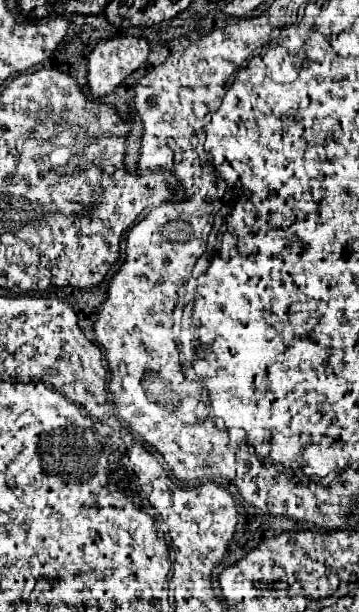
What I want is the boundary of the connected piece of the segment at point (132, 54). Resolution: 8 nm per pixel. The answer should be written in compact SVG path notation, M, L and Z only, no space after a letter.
M119 36L101 40L89 56L87 86L93 98L111 94L131 72L135 72L149 54L149 44L143 38Z

